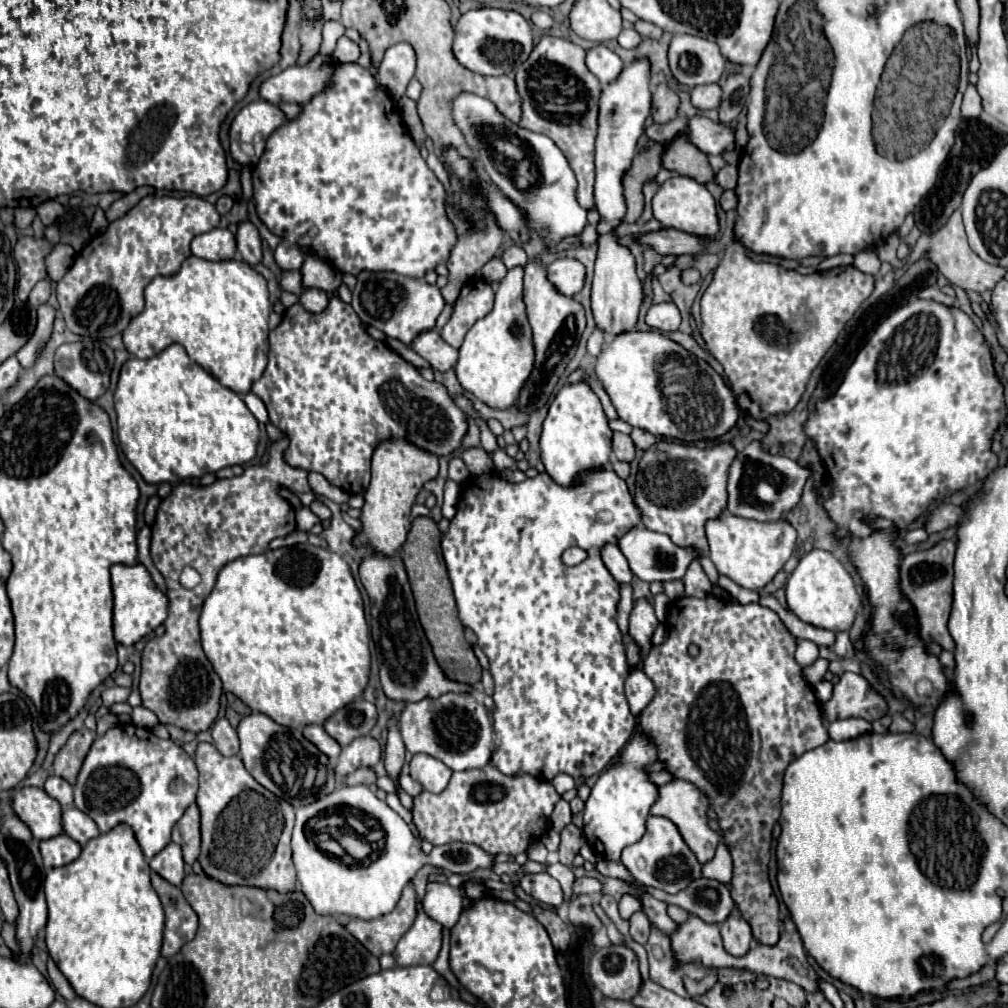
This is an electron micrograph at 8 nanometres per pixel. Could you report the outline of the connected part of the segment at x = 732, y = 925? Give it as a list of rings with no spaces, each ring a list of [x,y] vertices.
[[[732,913],[720,929],[722,941],[724,941],[724,949],[734,955],[734,957],[742,957],[748,953],[750,949],[750,941],[752,941],[752,929],[750,925],[738,915]]]

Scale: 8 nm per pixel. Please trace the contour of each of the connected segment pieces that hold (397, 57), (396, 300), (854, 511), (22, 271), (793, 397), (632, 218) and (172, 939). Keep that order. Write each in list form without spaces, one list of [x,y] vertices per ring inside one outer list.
[[[396,43],[386,51],[376,79],[390,93],[390,97],[398,101],[404,95],[406,85],[414,77],[414,69],[416,69],[416,55],[412,45]]]
[[[362,271],[356,275],[356,287],[352,289],[352,307],[358,313],[358,317],[380,331],[384,331],[388,337],[400,339],[402,343],[410,345],[410,341],[422,333],[434,327],[436,317],[444,309],[444,299],[440,295],[440,289],[436,285],[426,283],[424,279],[412,279],[402,277],[398,273],[370,273]]]
[[[914,299],[908,301],[906,305],[898,307],[892,315],[888,315],[878,329],[872,333],[868,343],[858,351],[856,359],[852,365],[846,369],[844,379],[840,387],[828,395],[826,399],[818,401],[814,411],[810,411],[806,423],[804,423],[804,433],[808,439],[814,441],[816,451],[820,459],[826,465],[828,471],[828,481],[832,483],[830,497],[824,501],[824,511],[828,517],[836,523],[836,527],[848,529],[854,537],[868,537],[874,533],[874,529],[866,523],[866,519],[888,519],[894,523],[896,529],[908,529],[934,501],[948,497],[956,491],[962,491],[966,487],[972,487],[976,481],[986,479],[996,467],[998,467],[998,455],[992,451],[992,437],[998,431],[998,427],[1006,419],[1006,401],[1004,401],[1004,387],[996,379],[996,369],[992,363],[992,353],[990,347],[982,335],[982,331],[974,325],[974,321],[960,309],[946,307],[936,301],[926,301],[926,299]]]
[[[20,237],[14,247],[14,259],[18,263],[18,287],[16,293],[20,301],[26,301],[30,295],[30,289],[46,279],[46,255],[54,249],[54,245],[48,239],[36,239],[36,237]]]
[[[728,245],[718,269],[714,271],[714,279],[700,301],[700,331],[708,351],[724,367],[740,409],[752,419],[766,419],[770,415],[790,413],[800,401],[806,383],[824,353],[832,347],[838,333],[852,319],[862,301],[870,297],[872,291],[874,277],[858,271],[854,265],[836,267],[824,273],[800,275],[794,271],[786,271],[780,265],[756,263],[746,257],[742,245]]]
[[[658,143],[652,149],[640,151],[634,157],[630,171],[624,175],[624,197],[626,197],[626,205],[628,205],[628,213],[624,217],[626,223],[636,223],[638,217],[642,215],[642,211],[644,211],[642,185],[660,171],[662,153],[664,153],[664,147]]]
[[[152,873],[152,887],[158,893],[164,913],[166,913],[166,929],[162,943],[162,957],[174,957],[184,943],[188,943],[198,929],[198,917],[192,907],[186,903],[180,887],[170,885],[160,875]]]

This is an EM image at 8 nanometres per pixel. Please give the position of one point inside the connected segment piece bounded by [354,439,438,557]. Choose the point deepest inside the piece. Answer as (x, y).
(399, 470)

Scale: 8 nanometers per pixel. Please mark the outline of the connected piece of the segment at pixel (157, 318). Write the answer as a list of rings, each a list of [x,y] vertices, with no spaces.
[[[190,255],[174,277],[156,277],[146,287],[146,307],[124,329],[124,345],[134,357],[148,359],[168,345],[180,343],[186,353],[224,387],[236,393],[248,393],[252,383],[258,381],[266,369],[270,311],[272,303],[268,301],[266,279],[252,265],[240,259],[206,261]]]

